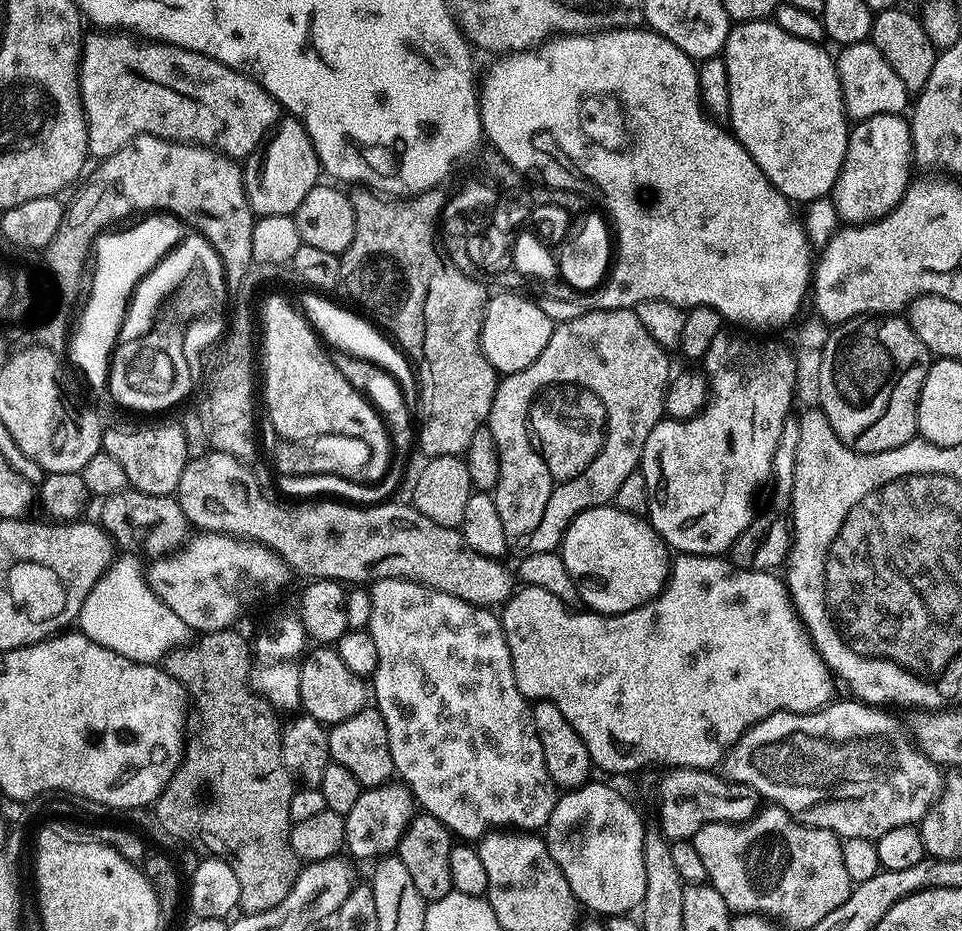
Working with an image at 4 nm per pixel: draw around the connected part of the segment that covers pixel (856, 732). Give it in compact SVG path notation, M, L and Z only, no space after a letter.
M855 698L847 699L837 699L835 702L819 708L817 712L775 712L770 714L762 722L758 722L748 730L740 741L728 751L728 755L722 761L722 768L725 768L723 771L726 773L727 779L737 780L740 784L750 786L765 801L771 802L777 808L785 808L787 812L793 813L801 824L808 824L811 828L830 830L835 836L841 838L866 838L874 842L879 836L886 834L886 830L894 830L897 826L906 826L907 824L919 825L924 816L931 811L932 805L939 799L946 780L942 775L941 765L934 763L923 749L914 743L909 729L907 732L888 713L891 711L881 710L879 707L865 704Z

